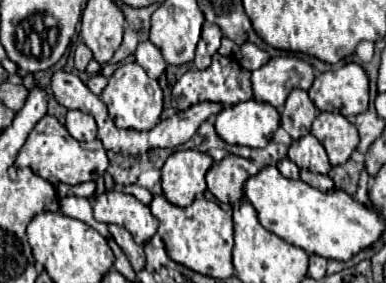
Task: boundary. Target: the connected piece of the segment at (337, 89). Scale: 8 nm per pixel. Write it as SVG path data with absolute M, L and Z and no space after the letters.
M345 63L335 71L315 77L309 97L319 111L335 111L343 117L355 117L369 105L369 81L359 63Z

